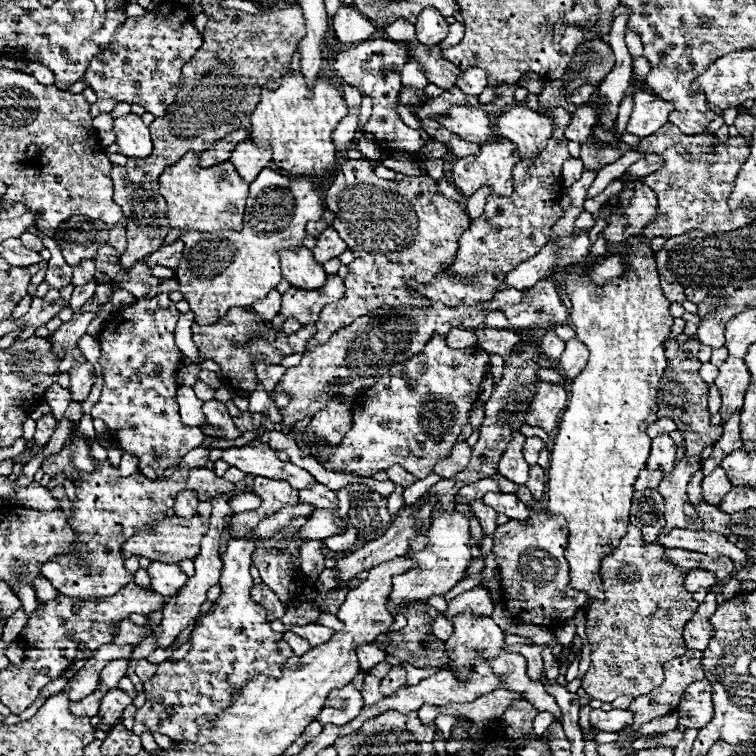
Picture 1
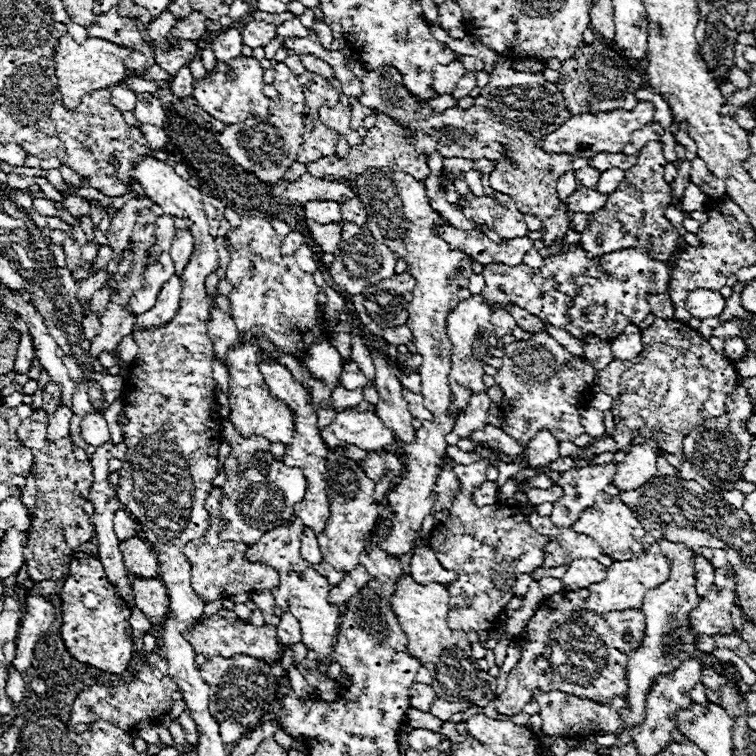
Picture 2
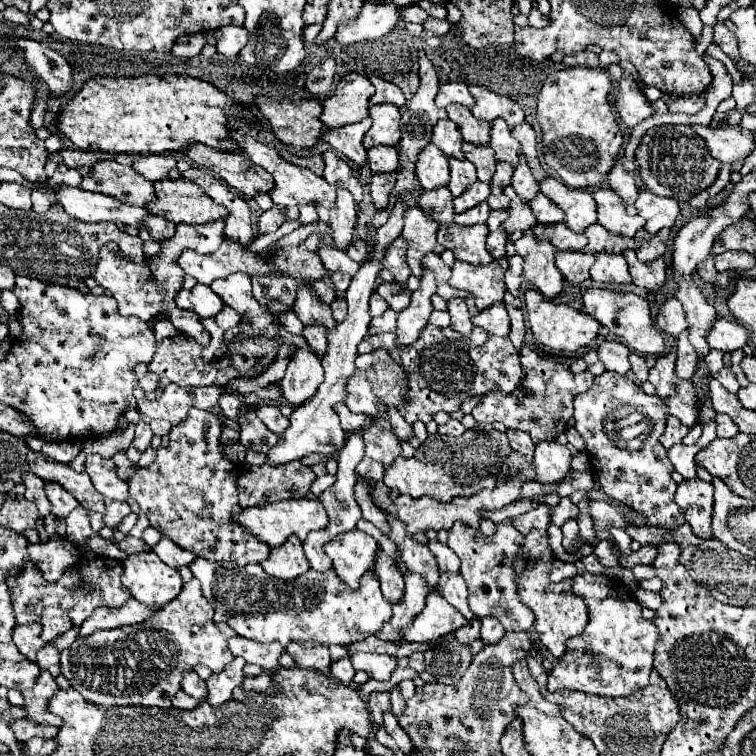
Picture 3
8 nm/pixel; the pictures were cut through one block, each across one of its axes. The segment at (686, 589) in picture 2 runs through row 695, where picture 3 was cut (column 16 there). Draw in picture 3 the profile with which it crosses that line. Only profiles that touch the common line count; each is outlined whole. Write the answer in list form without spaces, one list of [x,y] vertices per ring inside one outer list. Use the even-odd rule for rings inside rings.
[[[34,622],[34,624],[26,624],[26,626],[16,626],[12,632],[12,642],[20,650],[20,654],[24,654],[28,660],[36,662],[36,652],[44,646],[44,642],[40,640],[40,624]]]

